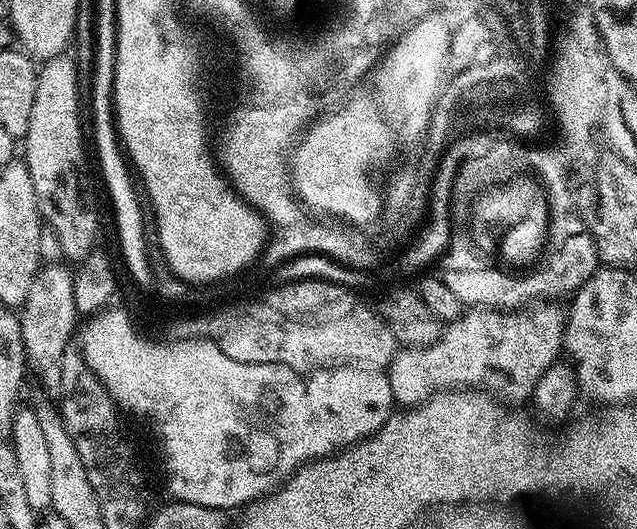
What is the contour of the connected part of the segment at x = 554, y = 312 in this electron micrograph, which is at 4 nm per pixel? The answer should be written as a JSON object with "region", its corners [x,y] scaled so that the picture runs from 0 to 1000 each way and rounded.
{"region":[[[841,571],[834,578],[824,580],[821,586],[808,588],[786,588],[780,586],[777,580],[743,580],[739,586],[730,588],[717,605],[708,607],[708,611],[692,626],[688,647],[681,647],[667,658],[630,656],[626,664],[623,664],[622,675],[609,686],[606,698],[617,758],[628,767],[651,767],[661,764],[666,756],[672,756],[684,741],[699,737],[752,737],[768,743],[804,767],[815,766],[815,756],[826,754],[827,758],[830,750],[837,747],[845,715],[851,715],[851,707],[857,707],[857,699],[862,692],[874,686],[882,673],[889,590],[884,580],[879,584],[876,575],[878,573],[873,571]]]}

